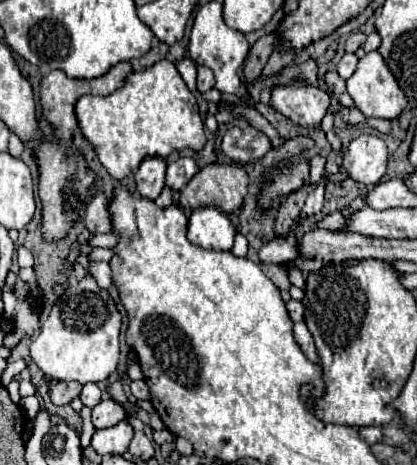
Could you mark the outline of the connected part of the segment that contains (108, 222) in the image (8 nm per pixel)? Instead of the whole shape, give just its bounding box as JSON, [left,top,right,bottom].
[84,192,112,234]

